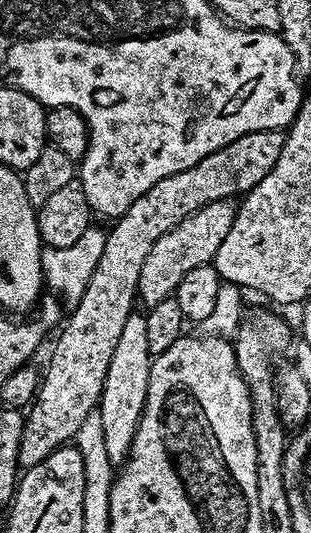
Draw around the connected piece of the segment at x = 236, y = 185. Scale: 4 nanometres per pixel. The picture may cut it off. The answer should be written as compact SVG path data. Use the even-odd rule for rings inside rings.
M281 129L241 135L241 139L233 139L233 143L225 143L225 147L205 155L193 167L153 183L141 199L114 218L115 226L106 230L105 251L101 251L101 259L97 259L97 267L89 275L85 295L81 295L68 317L66 314L58 330L59 338L51 349L47 370L44 368L41 373L39 392L26 414L19 444L19 463L23 469L41 463L54 449L68 444L88 414L94 412L103 393L109 359L113 359L125 319L133 311L131 304L137 301L141 263L145 263L145 255L149 255L156 239L193 211L214 201L238 198L257 187L281 156L284 136Z

